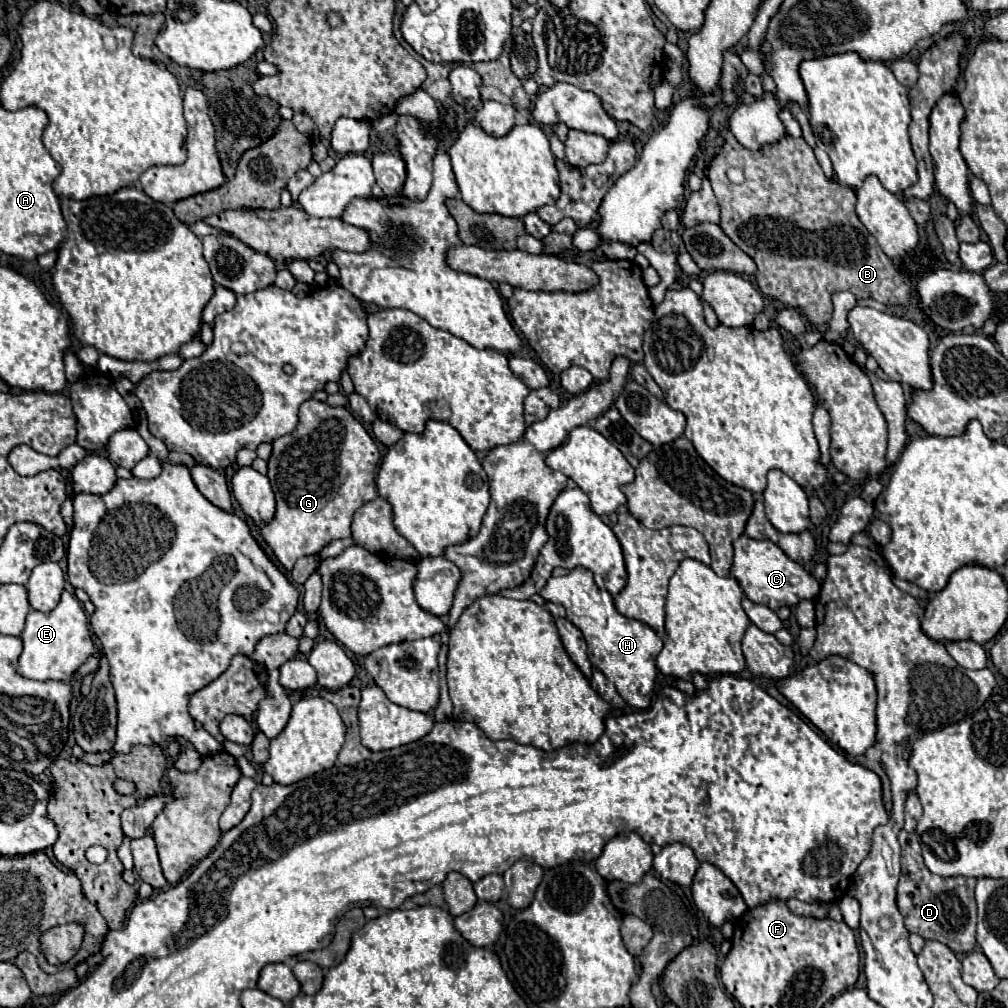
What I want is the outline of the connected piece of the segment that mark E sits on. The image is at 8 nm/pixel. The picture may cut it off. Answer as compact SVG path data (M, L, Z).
M68 591L62 593L58 607L50 613L30 609L20 639L24 643L24 649L18 659L18 673L34 681L70 681L76 669L94 653L88 617L76 595Z

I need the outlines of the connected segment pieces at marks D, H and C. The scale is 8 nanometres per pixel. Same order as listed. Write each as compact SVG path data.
M900 831L902 875L896 887L896 905L904 917L906 929L918 933L926 941L940 941L954 953L970 953L976 947L976 899L972 877L940 877L932 875L922 859L916 833Z
M584 567L572 569L564 577L550 577L540 595L566 609L566 619L574 623L588 645L588 657L594 669L602 671L616 685L622 699L634 709L646 709L652 701L656 683L656 657L662 651L662 641L652 627L620 615L614 607L613 596L594 583L592 571Z
M746 535L734 541L732 573L750 601L766 605L770 609L780 609L780 607L794 609L800 601L814 599L820 591L820 583L810 573L806 573L802 565L788 559L780 547L776 547L772 541L748 539Z

